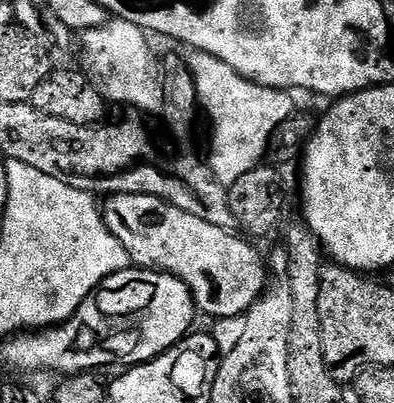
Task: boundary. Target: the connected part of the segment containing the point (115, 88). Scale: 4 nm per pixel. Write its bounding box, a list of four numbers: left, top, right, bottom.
[80,18,164,115]

